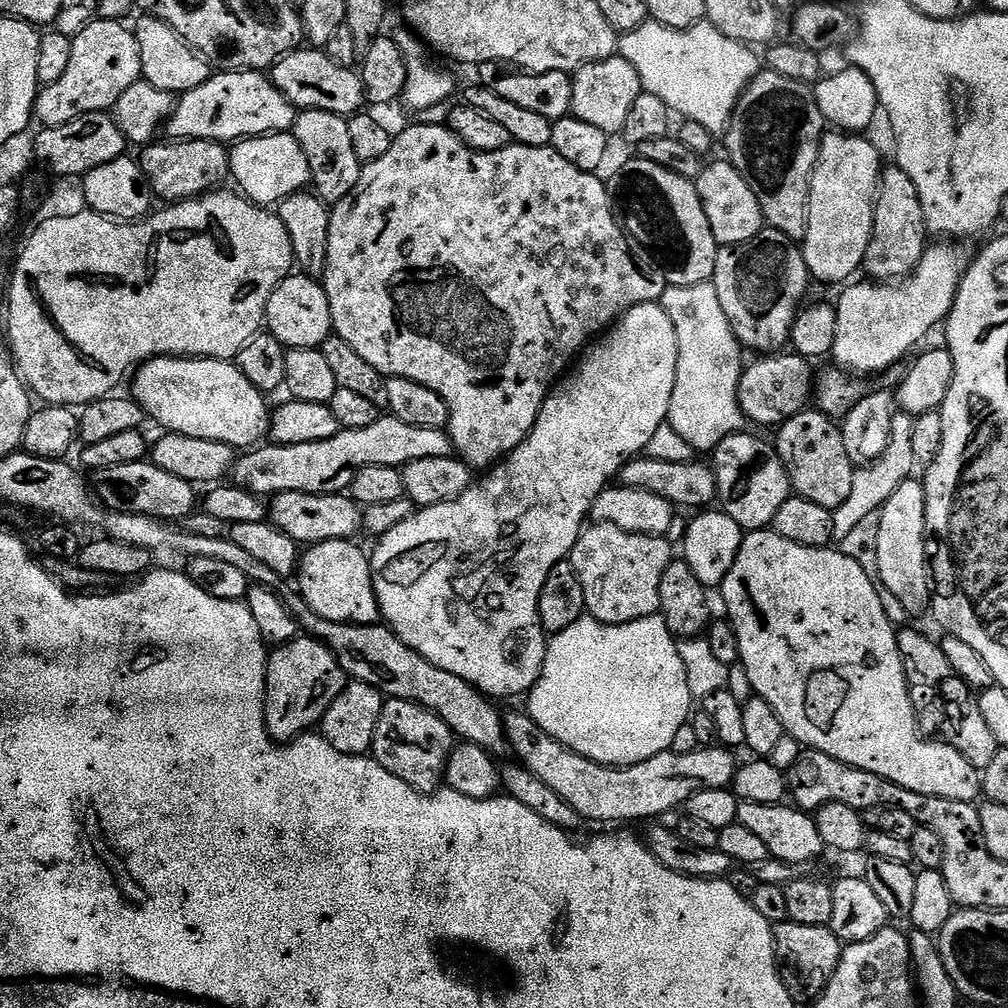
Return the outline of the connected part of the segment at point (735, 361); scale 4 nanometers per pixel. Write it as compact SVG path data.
M711 282L681 288L669 286L664 292L662 303L678 334L678 370L674 378L674 394L670 394L667 423L672 424L674 430L695 448L697 453L711 453L723 440L745 427L746 417L739 404L739 380L746 367L746 352L740 339L734 334L726 313L722 310L722 302L718 302L716 288Z

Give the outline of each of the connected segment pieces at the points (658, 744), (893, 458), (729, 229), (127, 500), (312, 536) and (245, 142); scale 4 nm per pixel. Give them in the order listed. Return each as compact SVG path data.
M587 614L581 616L578 622L574 622L574 626L566 626L566 630L555 633L549 639L548 653L544 659L542 674L532 691L527 693L527 700L526 711L528 715L534 718L534 722L538 722L538 726L542 726L542 730L546 730L546 734L550 734L556 740L561 740L573 752L581 752L591 760L597 760L599 764L617 766L646 762L646 758L654 758L658 754L669 751L678 730L682 730L682 726L689 723L694 712L694 707L692 708L694 697L691 694L690 683L687 682L686 668L680 657L680 645L677 637L673 636L672 631L668 629L663 615L660 614L625 624L604 624L600 620L595 620L593 616Z
M897 414L893 418L889 445L886 446L885 452L871 464L856 468L854 486L850 489L846 502L842 502L842 506L838 506L832 513L837 541L846 538L846 534L849 534L862 518L883 508L884 503L890 498L890 494L894 494L894 490L898 490L898 486L902 486L902 482L906 482L913 475L912 468L917 467L917 462L914 458L912 421L913 417L907 414Z
M721 158L713 164L705 163L702 174L694 183L702 198L706 218L710 218L710 230L714 230L717 245L726 248L739 246L742 242L750 242L750 238L754 238L765 228L758 194L750 190L750 182L746 182L744 175L727 159Z
M139 460L126 466L101 468L95 473L94 491L101 504L116 512L133 512L139 516L155 516L169 522L185 521L198 508L197 485L162 470L157 464Z
M279 492L270 500L270 520L283 532L290 534L301 546L311 546L327 540L352 540L355 532L361 531L364 513L361 505L351 495L335 492L334 494L308 494L306 492Z
M274 132L270 136L250 136L235 141L230 148L230 176L237 180L239 191L254 204L276 206L290 194L309 187L310 162L291 132Z

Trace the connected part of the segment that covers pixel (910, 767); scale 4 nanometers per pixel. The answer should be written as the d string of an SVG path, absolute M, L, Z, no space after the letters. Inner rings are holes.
M761 530L747 533L738 550L738 558L726 574L722 585L724 592L724 608L726 618L734 626L738 634L740 650L740 664L744 668L744 676L759 699L770 702L770 706L782 722L785 733L793 736L805 749L813 748L822 754L830 754L830 758L838 758L838 762L846 762L858 770L870 770L870 774L878 774L906 790L914 790L914 794L926 794L934 798L946 798L954 802L971 804L979 801L982 796L982 776L977 768L970 766L966 758L958 750L954 750L947 742L935 744L932 740L920 740L920 732L916 729L916 708L912 705L912 692L908 689L910 677L904 666L904 659L898 650L896 641L897 629L882 608L882 601L878 596L877 581L868 576L866 570L840 552L835 547L807 548L798 546L798 542L790 542L782 538L775 530Z

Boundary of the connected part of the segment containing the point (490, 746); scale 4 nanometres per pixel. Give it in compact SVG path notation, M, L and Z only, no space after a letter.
M285 591L283 597L299 627L307 635L314 636L327 645L339 658L345 673L352 680L375 684L385 697L394 700L412 700L424 708L429 708L431 712L437 712L446 722L446 726L450 726L461 741L482 746L493 754L499 754L506 748L504 716L492 705L495 703L470 682L458 678L458 674L450 674L434 666L434 662L422 658L422 654L406 646L402 638L395 636L391 628L380 622L374 624L330 622L314 611L299 591Z

